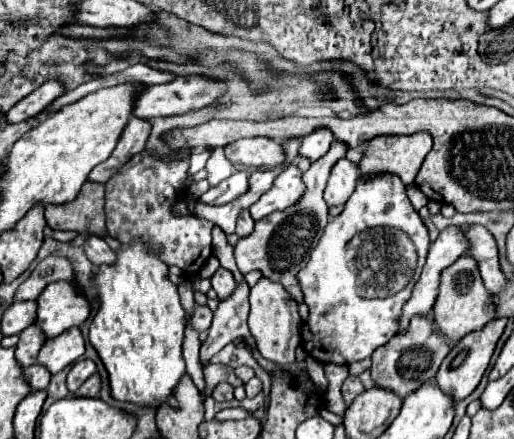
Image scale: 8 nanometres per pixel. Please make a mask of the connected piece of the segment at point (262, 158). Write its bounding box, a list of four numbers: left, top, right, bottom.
[225,138,283,174]

